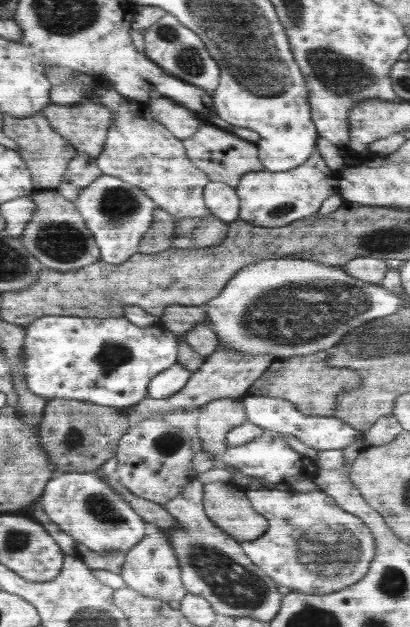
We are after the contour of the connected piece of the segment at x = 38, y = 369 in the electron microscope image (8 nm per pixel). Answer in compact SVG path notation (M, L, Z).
M47 315L39 319L35 319L33 323L25 326L27 333L25 335L24 359L26 360L26 381L27 388L34 395L41 395L43 398L51 399L77 399L84 402L93 402L102 406L112 408L132 407L139 402L143 402L148 397L148 388L151 379L155 375L162 373L165 369L172 367L178 363L179 357L179 339L182 335L175 334L167 328L161 326L161 323L153 324L149 327L139 327L125 316L120 318L99 319L87 316L57 316Z

